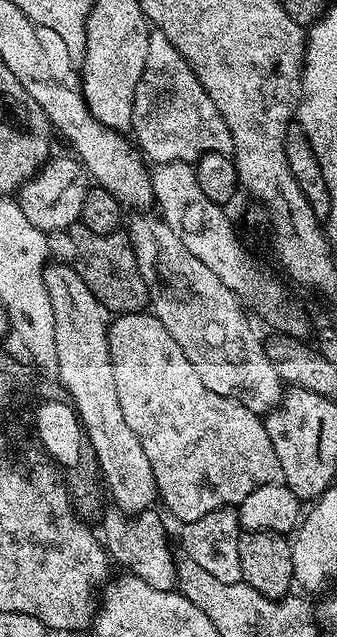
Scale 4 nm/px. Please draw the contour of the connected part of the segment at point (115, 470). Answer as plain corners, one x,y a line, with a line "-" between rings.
50,262
46,266
43,273
43,281
47,285
47,297
51,297
51,313
55,313
55,353
57,354
57,370
56,378
61,378
61,383
65,386
64,394
68,396
73,404
73,408
77,411
78,417
81,418
81,424
85,426
89,440
91,441
97,460
101,466
101,478
104,486
113,494
116,510
126,513
140,513
148,511
154,506
153,502
158,502
157,482
155,481
155,473
151,469
151,461
147,461
147,453
143,453
143,445
139,445
139,437
135,437
135,433
131,433
131,425
127,425
127,417
123,417
123,408
119,405
119,393
115,389
115,369
111,365
111,353
109,352
109,328
107,326
107,312
105,306
95,297
95,293
91,293
91,289
87,289
87,285
83,282
83,277
79,277
79,273
75,273
75,269
68,262
56,263

